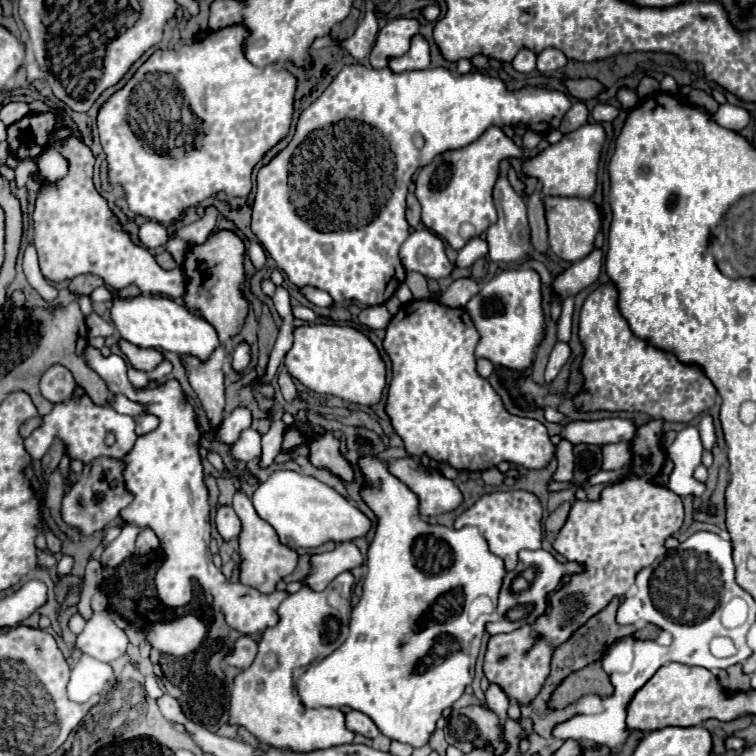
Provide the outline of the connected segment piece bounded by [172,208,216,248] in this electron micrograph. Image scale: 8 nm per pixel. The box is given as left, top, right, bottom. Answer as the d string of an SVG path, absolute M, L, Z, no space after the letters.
M208 208L206 214L198 222L190 224L188 228L174 230L172 236L182 238L188 244L188 248L194 248L194 246L200 246L200 244L204 244L208 240L208 236L214 230L214 224L216 224L216 210L214 208Z

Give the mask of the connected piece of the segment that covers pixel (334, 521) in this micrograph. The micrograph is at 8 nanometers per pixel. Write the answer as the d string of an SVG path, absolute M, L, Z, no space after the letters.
M276 470L252 494L256 514L266 520L288 548L316 548L324 542L346 542L364 536L372 522L330 486L294 470Z

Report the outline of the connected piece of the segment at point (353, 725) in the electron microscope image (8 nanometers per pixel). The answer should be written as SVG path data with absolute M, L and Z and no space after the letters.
M350 710L346 714L346 728L352 730L354 734L362 734L366 738L378 736L378 728L372 724L372 720L368 720L368 716L364 716L362 712L356 712L356 710Z

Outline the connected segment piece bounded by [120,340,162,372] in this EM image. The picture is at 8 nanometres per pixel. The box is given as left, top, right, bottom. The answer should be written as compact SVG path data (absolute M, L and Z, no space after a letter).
M120 340L120 348L130 360L130 366L142 372L150 372L162 362L162 354L152 348L132 348L132 344L128 344L126 340Z

